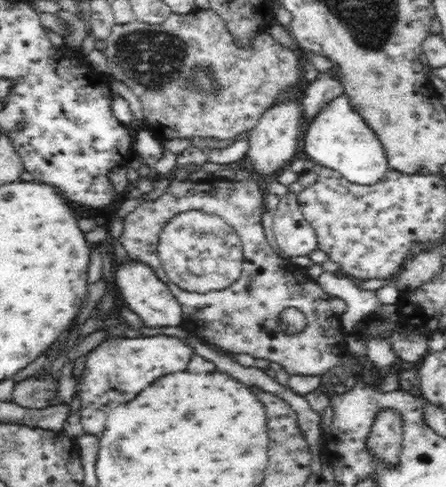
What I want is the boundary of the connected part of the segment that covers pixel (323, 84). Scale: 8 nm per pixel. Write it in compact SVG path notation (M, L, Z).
M320 72L316 80L306 88L302 98L304 124L310 124L329 102L343 96L343 92L344 89L336 77L330 72Z

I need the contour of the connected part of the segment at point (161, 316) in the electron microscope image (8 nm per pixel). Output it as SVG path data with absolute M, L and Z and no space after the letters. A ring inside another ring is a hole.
M128 256L128 260L124 260L116 268L115 283L120 289L125 307L136 312L143 320L144 326L156 328L182 325L180 304L169 290L167 283L160 279L155 270L147 263Z

